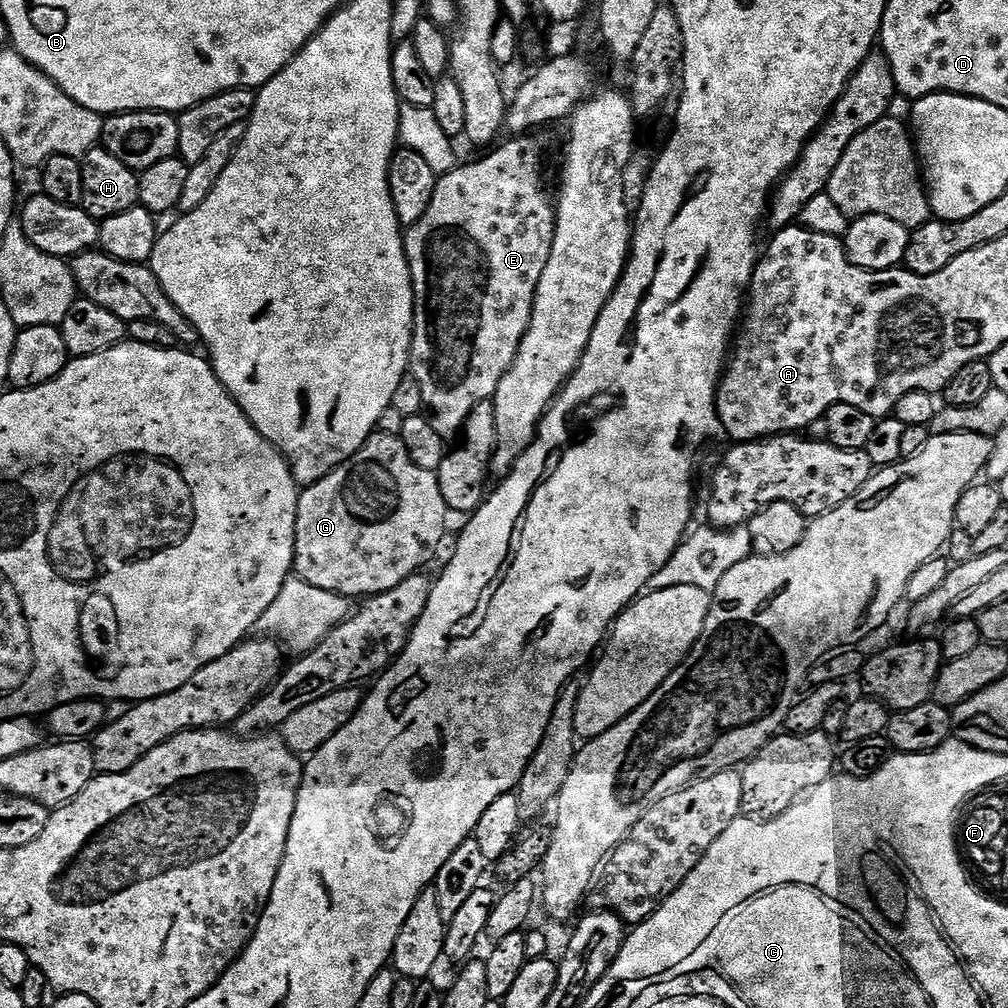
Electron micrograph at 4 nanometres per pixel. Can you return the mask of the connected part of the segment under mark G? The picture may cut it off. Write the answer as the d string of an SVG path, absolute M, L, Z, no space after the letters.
M380 430L369 436L366 443L362 445L359 452L356 452L349 460L342 462L330 474L326 474L318 482L307 485L300 492L298 506L296 507L296 533L294 534L294 572L299 579L305 580L310 586L316 586L318 590L328 590L339 596L349 598L367 598L377 596L380 592L389 592L398 586L403 580L410 576L415 576L421 571L424 559L428 556L428 551L439 542L444 536L444 519L449 519L450 513L444 504L442 492L436 481L436 473L418 466L413 462L401 442L399 435L389 434Z

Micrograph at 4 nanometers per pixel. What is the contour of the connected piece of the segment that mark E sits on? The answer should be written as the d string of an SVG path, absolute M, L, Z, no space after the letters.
M525 134L508 138L501 148L493 147L491 149L493 152L489 156L484 156L473 164L461 163L454 171L443 173L436 181L436 189L430 198L430 206L426 206L426 214L422 214L422 218L418 218L418 222L404 232L404 253L412 275L410 374L422 390L422 402L430 426L434 426L434 434L438 434L445 442L451 441L459 433L464 426L464 419L474 406L491 401L502 374L514 362L518 346L532 317L532 299L538 290L538 278L542 278L542 270L546 270L546 262L550 258L556 229L556 210L553 197L551 200L544 193L544 148L534 137L535 135Z

